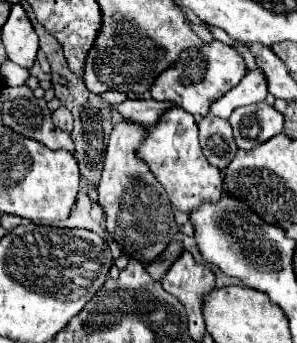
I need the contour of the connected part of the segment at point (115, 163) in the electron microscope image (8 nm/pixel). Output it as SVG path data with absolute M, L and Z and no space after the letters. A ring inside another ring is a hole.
M119 122L111 136L105 156L103 178L99 182L99 206L105 212L105 226L113 240L119 244L127 258L135 258L139 262L153 262L159 258L167 244L169 236L177 234L177 224L173 218L173 206L163 192L163 186L149 172L147 164L137 158L137 148L145 136L145 128L141 124Z

